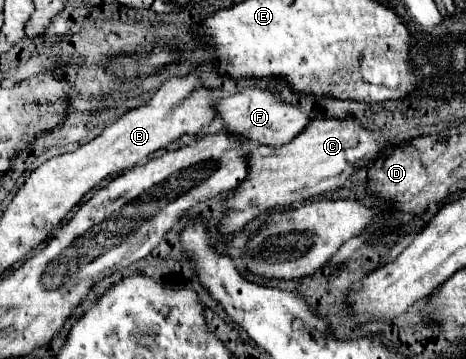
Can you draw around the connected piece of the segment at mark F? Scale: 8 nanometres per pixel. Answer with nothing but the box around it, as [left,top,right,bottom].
[218,88,312,146]

